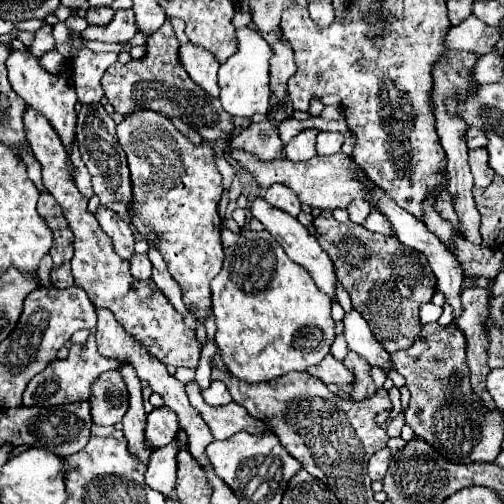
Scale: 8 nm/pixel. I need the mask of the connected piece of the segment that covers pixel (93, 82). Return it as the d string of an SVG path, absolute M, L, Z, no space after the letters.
M79 47L73 51L69 61L69 75L73 75L79 103L99 103L99 99L105 95L101 77L115 61L117 53L93 53L87 47Z

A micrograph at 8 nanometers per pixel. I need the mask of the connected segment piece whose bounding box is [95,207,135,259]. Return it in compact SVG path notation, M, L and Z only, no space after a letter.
M99 207L95 217L97 217L101 229L111 237L113 251L121 259L129 259L133 255L133 243L135 243L135 235L133 235L129 223L119 219L119 215L115 215L113 211L107 211L105 207Z

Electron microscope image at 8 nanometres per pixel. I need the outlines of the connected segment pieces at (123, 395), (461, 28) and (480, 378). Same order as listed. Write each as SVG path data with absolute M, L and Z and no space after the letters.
M119 371L101 373L91 385L91 417L95 425L117 425L127 411L127 389Z
M475 15L467 17L461 25L451 27L445 37L445 47L447 49L465 49L471 53L477 53L483 57L489 53L489 47L495 45L495 41L501 37L499 27L487 27L481 23Z
M471 287L461 293L463 313L457 319L459 329L467 337L467 355L469 355L469 369L471 369L471 385L473 391L479 395L487 409L495 409L493 399L485 387L485 377L489 375L491 367L487 363L489 355L489 331L485 325L487 319L487 289Z

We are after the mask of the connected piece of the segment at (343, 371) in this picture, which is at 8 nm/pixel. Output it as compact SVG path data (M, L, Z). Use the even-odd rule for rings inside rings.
M331 353L319 365L311 367L309 373L315 375L315 377L319 377L319 379L323 379L327 385L329 383L343 385L343 383L351 383L353 381L353 373L341 361L337 361Z

